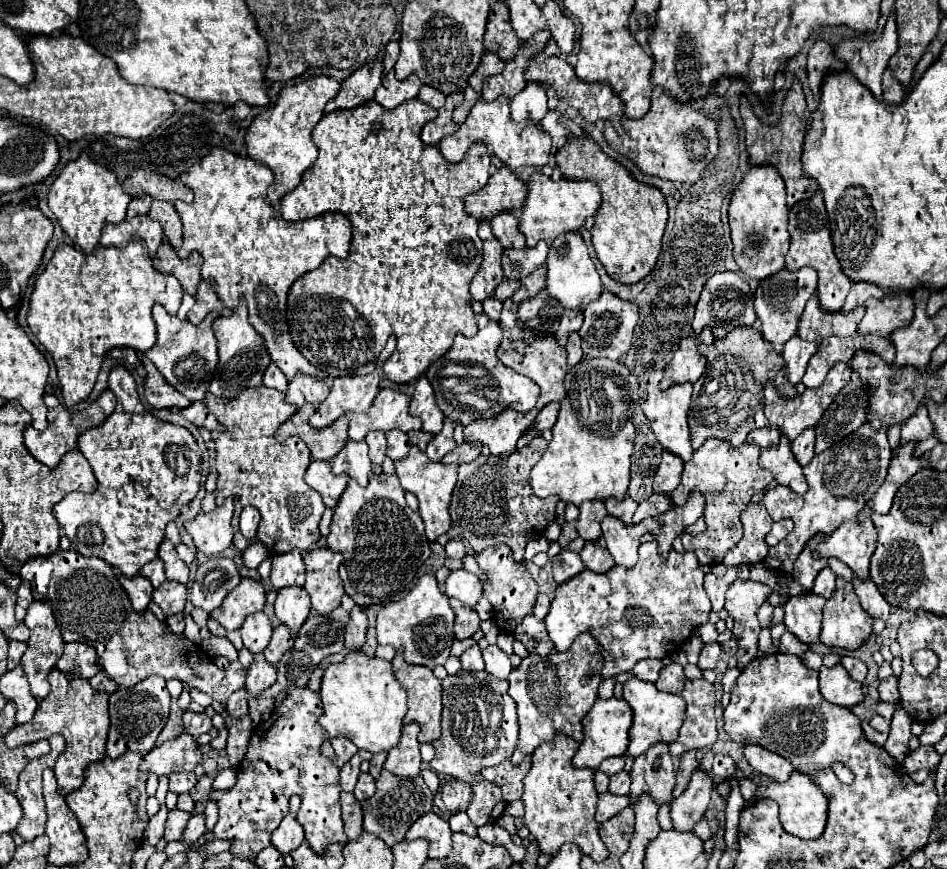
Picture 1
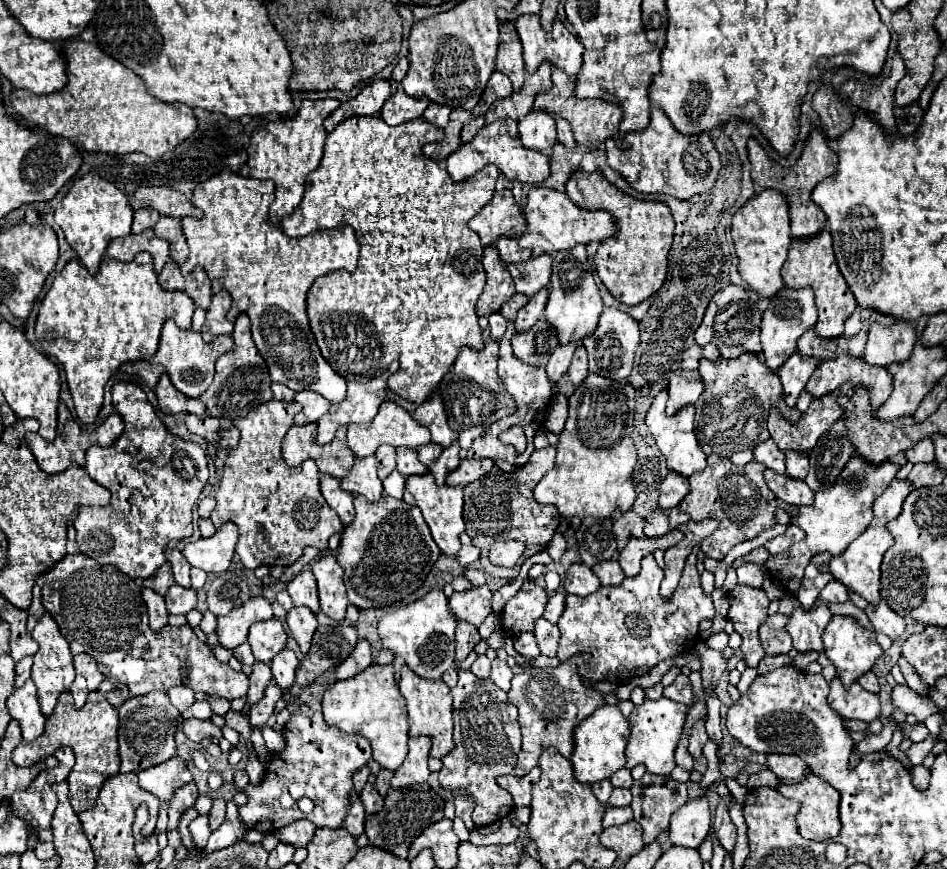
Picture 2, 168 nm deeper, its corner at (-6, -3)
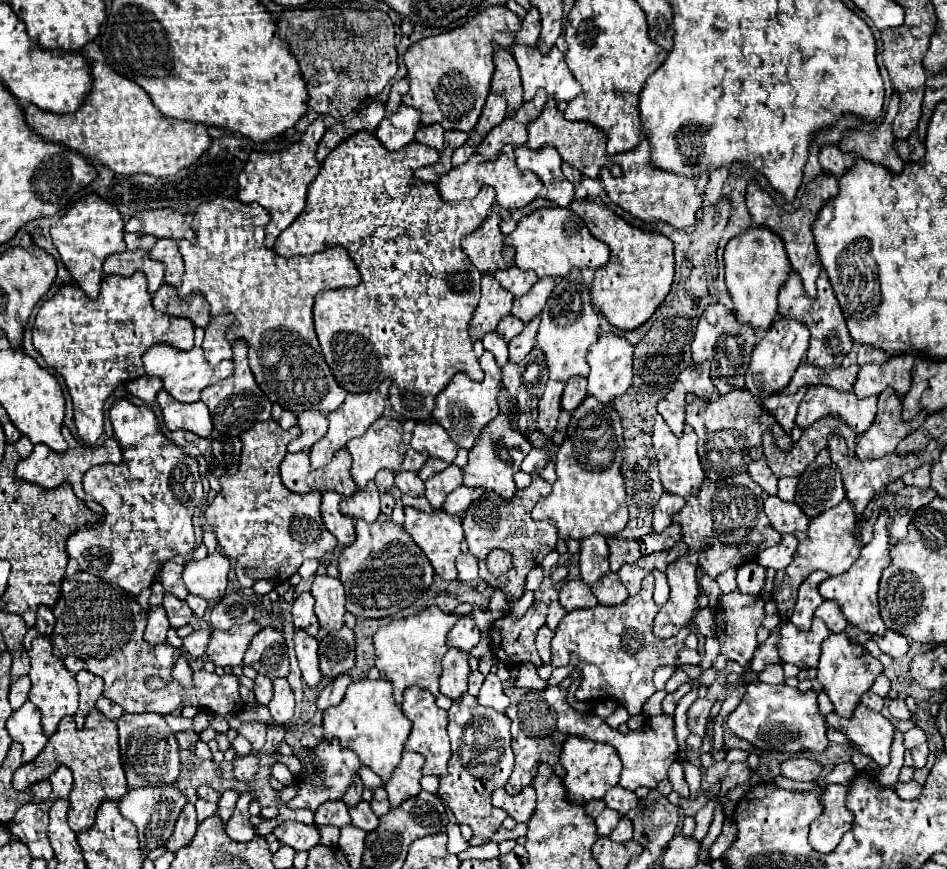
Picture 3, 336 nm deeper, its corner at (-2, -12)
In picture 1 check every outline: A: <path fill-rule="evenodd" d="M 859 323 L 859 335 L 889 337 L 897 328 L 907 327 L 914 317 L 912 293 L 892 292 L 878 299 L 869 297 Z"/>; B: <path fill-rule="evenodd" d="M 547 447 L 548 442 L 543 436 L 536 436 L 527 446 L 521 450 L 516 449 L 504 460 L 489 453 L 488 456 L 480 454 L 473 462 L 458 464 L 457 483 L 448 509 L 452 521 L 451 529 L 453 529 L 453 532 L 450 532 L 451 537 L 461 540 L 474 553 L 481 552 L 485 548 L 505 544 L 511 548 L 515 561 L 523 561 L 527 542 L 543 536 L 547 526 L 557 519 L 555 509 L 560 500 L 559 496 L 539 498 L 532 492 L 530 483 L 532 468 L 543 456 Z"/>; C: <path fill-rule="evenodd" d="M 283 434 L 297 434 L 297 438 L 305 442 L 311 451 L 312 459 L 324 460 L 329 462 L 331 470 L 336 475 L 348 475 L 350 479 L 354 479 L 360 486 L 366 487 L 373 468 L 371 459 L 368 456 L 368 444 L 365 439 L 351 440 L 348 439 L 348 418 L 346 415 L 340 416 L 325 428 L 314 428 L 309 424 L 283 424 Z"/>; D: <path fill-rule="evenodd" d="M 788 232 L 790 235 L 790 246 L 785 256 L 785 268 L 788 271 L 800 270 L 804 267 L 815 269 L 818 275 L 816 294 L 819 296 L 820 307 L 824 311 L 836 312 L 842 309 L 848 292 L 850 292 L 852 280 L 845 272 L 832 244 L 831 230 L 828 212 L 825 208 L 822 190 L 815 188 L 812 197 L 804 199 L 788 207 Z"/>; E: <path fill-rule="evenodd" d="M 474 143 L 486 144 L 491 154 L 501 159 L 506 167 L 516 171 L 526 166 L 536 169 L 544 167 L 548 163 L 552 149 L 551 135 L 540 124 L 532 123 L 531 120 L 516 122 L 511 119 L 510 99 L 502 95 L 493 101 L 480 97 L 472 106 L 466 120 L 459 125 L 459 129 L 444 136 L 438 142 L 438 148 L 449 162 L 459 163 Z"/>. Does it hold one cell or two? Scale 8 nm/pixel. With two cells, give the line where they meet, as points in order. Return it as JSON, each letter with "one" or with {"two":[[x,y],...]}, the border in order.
{"A":"one","B":"one","C":{"two":[[348,439],[342,448],[328,461]]},"D":"one","E":"one"}

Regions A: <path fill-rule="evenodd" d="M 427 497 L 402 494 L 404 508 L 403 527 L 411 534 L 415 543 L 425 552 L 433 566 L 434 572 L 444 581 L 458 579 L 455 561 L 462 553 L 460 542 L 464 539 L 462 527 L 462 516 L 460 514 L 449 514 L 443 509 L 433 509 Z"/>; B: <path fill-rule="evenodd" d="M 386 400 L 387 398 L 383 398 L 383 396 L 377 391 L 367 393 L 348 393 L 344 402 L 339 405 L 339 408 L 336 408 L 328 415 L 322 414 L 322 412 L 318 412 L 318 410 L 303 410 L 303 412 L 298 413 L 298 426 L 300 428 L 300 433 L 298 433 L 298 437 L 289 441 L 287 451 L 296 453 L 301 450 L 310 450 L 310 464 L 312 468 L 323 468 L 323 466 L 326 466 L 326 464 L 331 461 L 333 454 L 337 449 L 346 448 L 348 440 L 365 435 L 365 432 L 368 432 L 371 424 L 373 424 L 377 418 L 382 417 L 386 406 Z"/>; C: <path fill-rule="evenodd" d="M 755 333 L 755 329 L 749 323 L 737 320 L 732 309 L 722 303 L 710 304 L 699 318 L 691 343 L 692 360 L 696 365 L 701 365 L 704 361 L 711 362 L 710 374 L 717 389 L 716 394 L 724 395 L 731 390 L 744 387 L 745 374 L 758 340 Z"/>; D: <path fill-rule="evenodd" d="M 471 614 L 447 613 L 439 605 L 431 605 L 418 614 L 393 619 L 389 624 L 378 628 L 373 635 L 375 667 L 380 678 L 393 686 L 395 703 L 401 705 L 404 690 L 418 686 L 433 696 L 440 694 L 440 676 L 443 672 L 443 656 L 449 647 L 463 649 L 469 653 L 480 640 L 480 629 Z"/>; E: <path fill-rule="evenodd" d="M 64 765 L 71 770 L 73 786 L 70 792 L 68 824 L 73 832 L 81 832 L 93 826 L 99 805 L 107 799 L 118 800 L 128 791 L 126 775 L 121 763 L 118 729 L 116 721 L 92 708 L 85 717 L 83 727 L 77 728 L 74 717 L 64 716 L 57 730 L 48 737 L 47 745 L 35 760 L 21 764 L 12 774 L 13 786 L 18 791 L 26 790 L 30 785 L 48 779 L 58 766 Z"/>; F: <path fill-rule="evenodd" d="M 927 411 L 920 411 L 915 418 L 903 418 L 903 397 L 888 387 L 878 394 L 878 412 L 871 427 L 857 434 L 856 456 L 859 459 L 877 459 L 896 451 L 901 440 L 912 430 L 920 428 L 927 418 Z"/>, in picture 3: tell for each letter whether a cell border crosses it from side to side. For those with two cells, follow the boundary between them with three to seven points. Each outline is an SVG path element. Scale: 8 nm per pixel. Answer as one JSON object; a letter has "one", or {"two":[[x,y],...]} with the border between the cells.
{"A":{"two":[[404,507],[412,505],[424,511],[434,509]]},"B":{"two":[[326,415],[327,427],[325,432],[309,449]]},"C":"one","D":{"two":[[458,615],[446,633],[446,640],[450,646]]},"E":"one","F":"one"}

